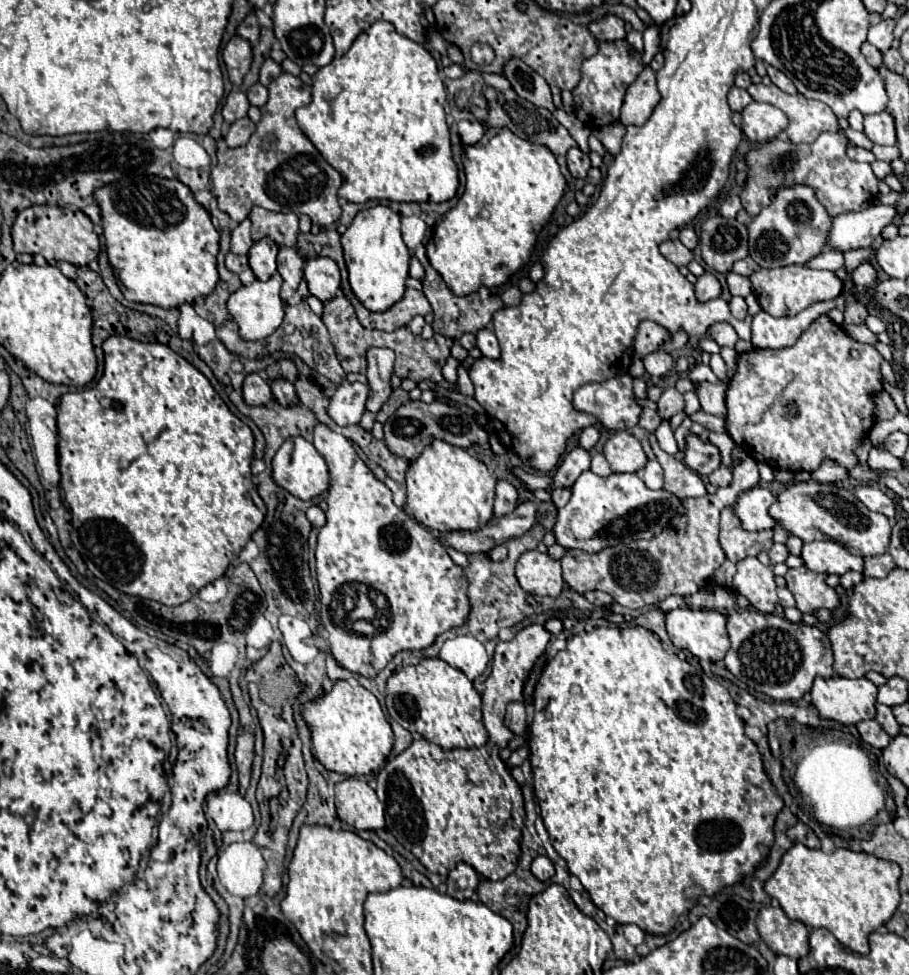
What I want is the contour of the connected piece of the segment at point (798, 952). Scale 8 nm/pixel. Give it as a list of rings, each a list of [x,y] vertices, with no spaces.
[[[772,903],[762,907],[756,919],[760,923],[760,937],[762,941],[776,953],[786,955],[792,959],[800,959],[808,953],[808,927],[800,921],[792,921],[784,915],[784,911]]]

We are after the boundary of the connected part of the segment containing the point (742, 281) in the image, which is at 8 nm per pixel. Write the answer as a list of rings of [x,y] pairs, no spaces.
[[[734,271],[728,273],[726,277],[726,283],[728,283],[728,289],[732,295],[740,295],[740,297],[748,297],[752,293],[752,285],[748,283],[748,277],[742,277]]]

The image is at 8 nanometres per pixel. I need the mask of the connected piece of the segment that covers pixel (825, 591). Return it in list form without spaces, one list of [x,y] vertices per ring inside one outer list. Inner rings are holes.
[[[798,567],[798,569],[788,569],[784,579],[786,587],[796,599],[796,607],[800,613],[812,613],[814,609],[820,607],[836,609],[840,603],[834,589],[824,583],[826,575],[822,573],[810,573],[810,569],[806,567]]]

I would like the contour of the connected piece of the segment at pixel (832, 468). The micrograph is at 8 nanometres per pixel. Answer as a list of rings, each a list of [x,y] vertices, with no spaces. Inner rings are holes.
[[[824,459],[822,465],[810,473],[810,479],[818,483],[838,483],[850,479],[850,471],[840,463],[836,463],[834,459]]]

